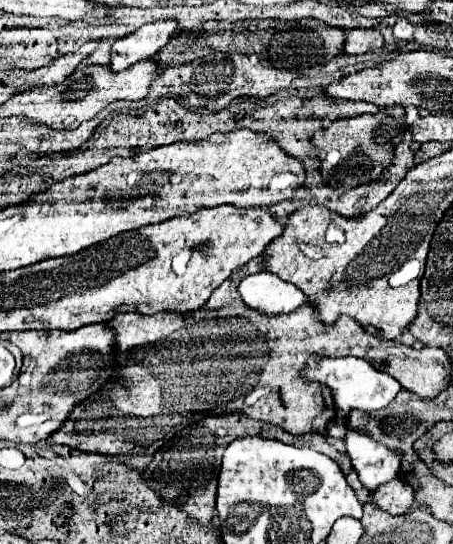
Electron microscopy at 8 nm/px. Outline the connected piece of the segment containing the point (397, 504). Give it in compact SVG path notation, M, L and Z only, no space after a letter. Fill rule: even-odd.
M394 478L372 494L372 502L386 512L398 512L400 514L412 506L414 492L412 492L410 484L404 484L404 480Z

